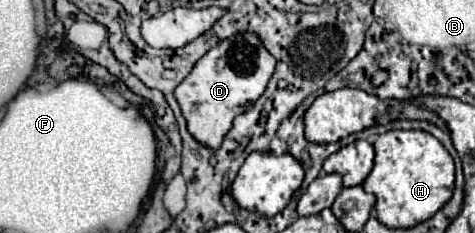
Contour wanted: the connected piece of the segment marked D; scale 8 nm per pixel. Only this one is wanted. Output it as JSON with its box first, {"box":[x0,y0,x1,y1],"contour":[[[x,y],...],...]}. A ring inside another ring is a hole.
{"box":[176,32,276,148],"contour":[[[242,32],[220,40],[210,48],[192,68],[192,72],[176,88],[176,100],[182,108],[182,114],[188,122],[190,134],[210,146],[218,148],[222,138],[230,130],[234,116],[246,112],[266,90],[268,80],[274,74],[276,60],[264,48],[258,34]]]}

